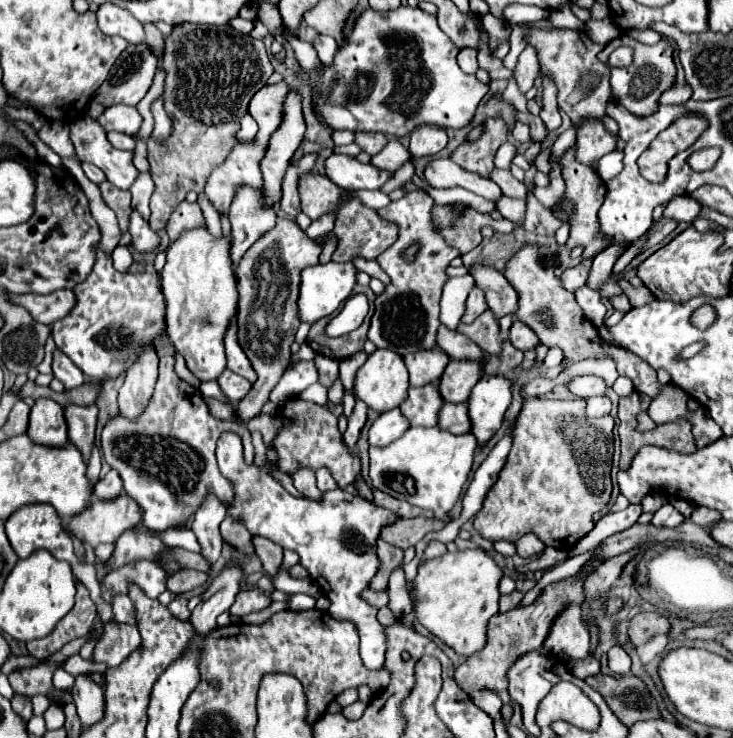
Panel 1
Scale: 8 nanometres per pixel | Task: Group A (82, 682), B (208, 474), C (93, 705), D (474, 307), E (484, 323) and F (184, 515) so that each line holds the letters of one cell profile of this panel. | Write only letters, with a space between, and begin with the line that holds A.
A C
B F
D
E

